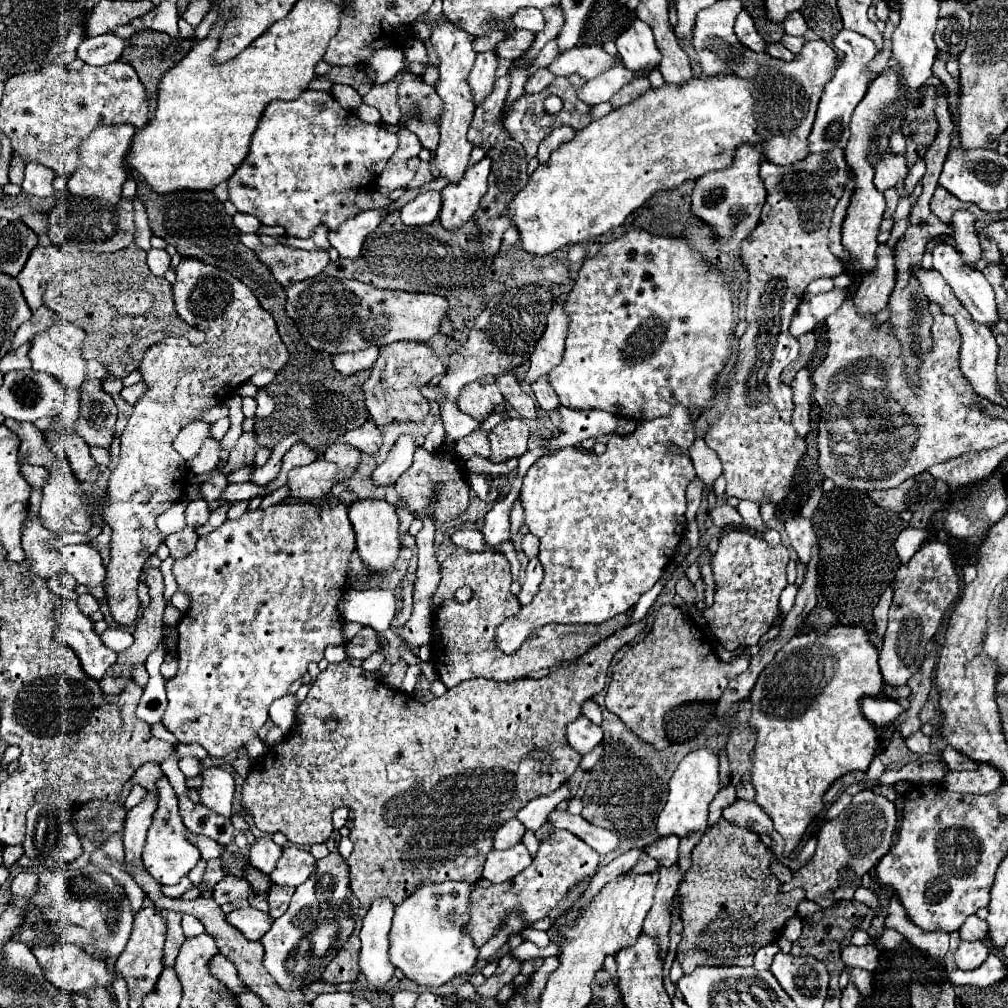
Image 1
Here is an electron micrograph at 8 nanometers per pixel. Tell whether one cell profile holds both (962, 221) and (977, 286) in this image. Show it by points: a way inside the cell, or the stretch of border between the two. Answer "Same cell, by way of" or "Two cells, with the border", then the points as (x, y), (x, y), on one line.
Two cells, with the border (951, 241), (956, 247), (956, 250), (958, 250), (958, 252), (960, 253), (960, 258), (963, 260), (964, 266), (967, 266), (969, 269), (976, 270)

